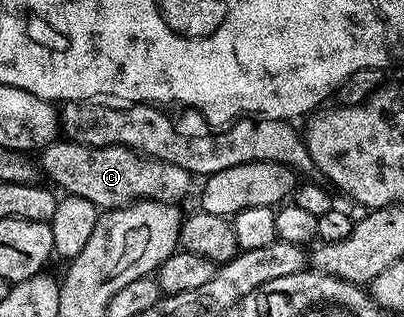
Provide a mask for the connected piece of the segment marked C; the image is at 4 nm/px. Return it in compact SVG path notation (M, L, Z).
M60 138L40 152L40 166L63 189L63 193L88 198L99 210L121 208L136 200L158 200L162 204L181 201L190 192L192 175L180 166L166 164L150 156L143 156L130 148L116 145L91 148L69 138Z

